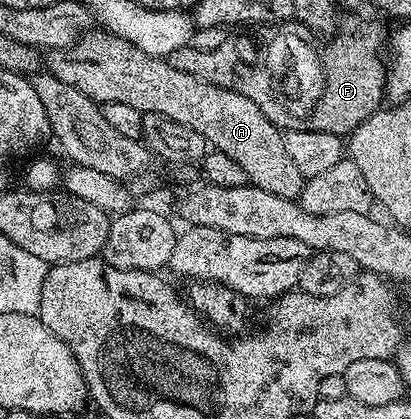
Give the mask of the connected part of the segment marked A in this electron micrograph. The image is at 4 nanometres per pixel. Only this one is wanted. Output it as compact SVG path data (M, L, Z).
M91 30L85 36L78 37L66 48L53 49L45 57L44 64L53 76L60 78L60 82L68 82L68 86L80 90L80 94L84 94L99 106L108 102L124 102L127 106L135 108L137 112L143 114L155 112L172 122L180 122L180 126L188 126L196 130L196 134L204 137L211 149L228 154L232 162L244 166L247 181L254 187L268 190L268 194L280 194L280 198L289 200L294 200L301 195L304 177L292 162L292 157L284 146L283 129L276 127L268 118L264 118L260 106L256 106L252 98L244 98L244 94L236 94L227 88L204 82L190 73L184 73L183 70L176 70L169 65L166 58L144 54L124 38L103 30Z

